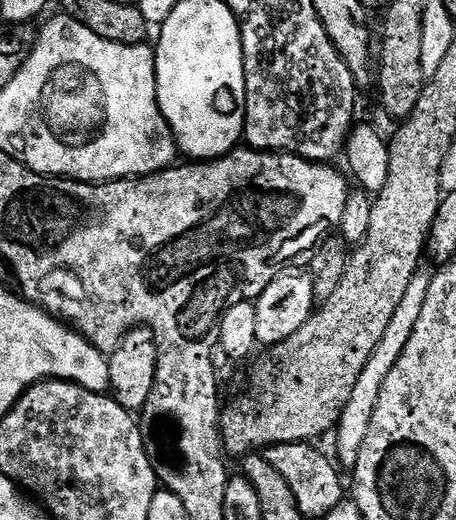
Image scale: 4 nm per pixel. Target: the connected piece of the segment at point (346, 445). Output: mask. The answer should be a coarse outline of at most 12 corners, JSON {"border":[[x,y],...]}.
{"border":[[417,270],[334,431],[355,468],[390,368],[422,316],[432,274]]}

